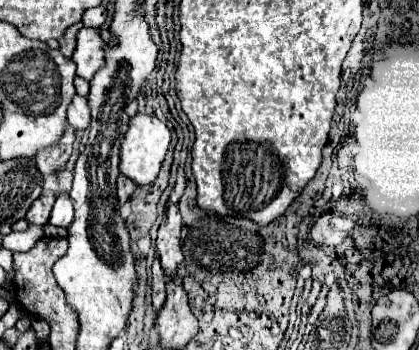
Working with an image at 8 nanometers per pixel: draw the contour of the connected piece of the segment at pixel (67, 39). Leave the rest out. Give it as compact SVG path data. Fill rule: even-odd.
M78 22L78 24L72 24L64 34L62 34L62 38L58 40L60 42L60 52L64 54L64 56L72 56L72 52L74 52L74 46L76 46L76 34L78 34L78 30L82 28L84 24L82 22Z

